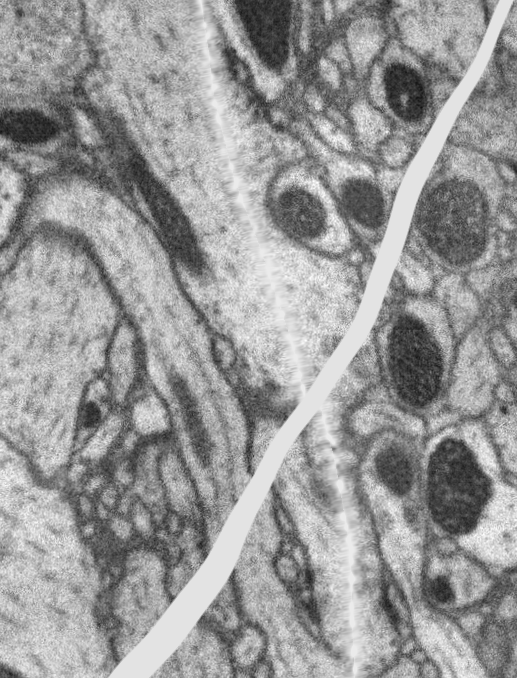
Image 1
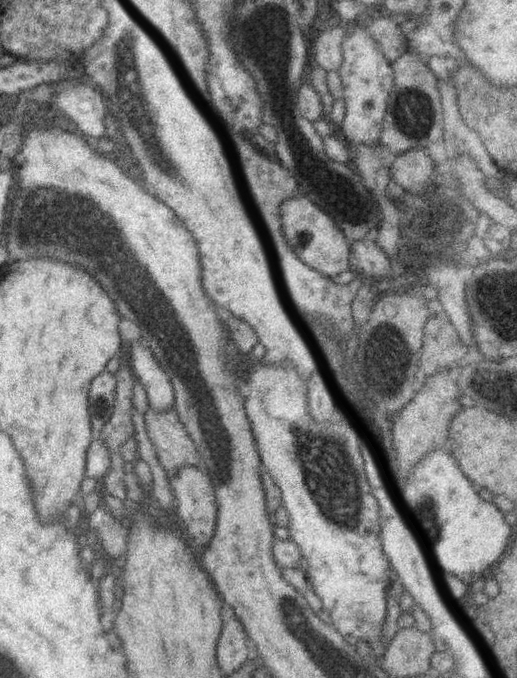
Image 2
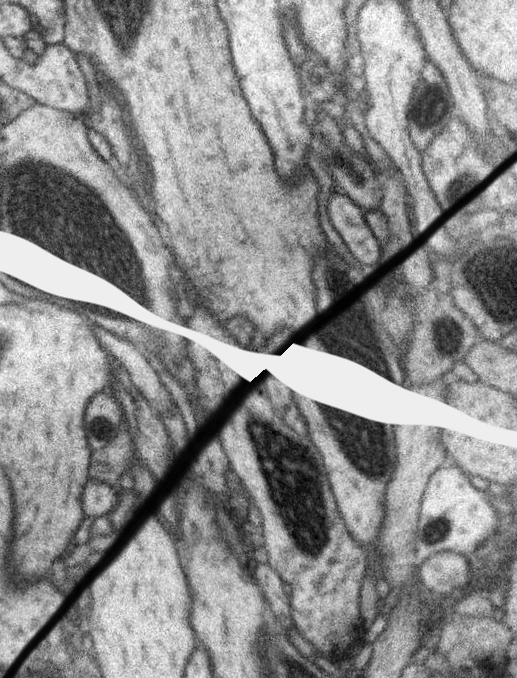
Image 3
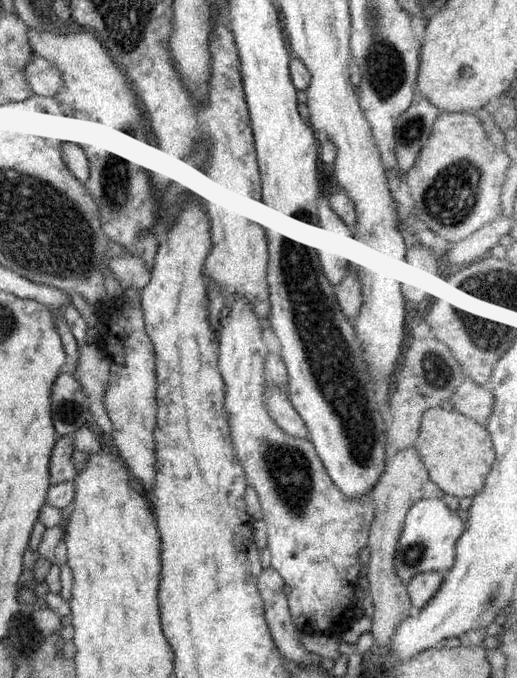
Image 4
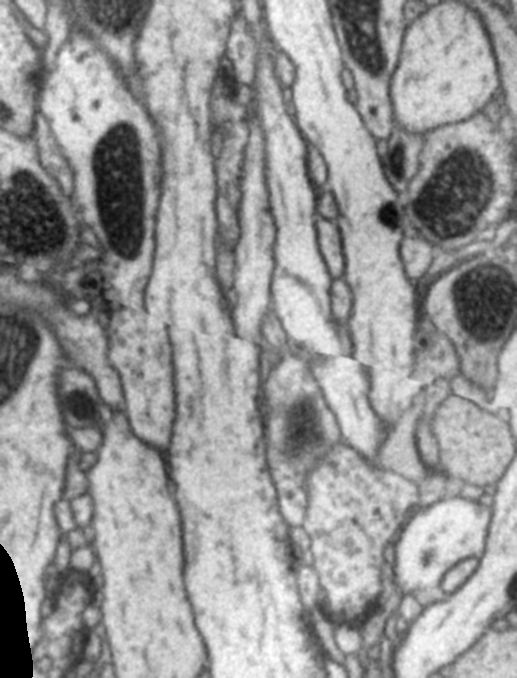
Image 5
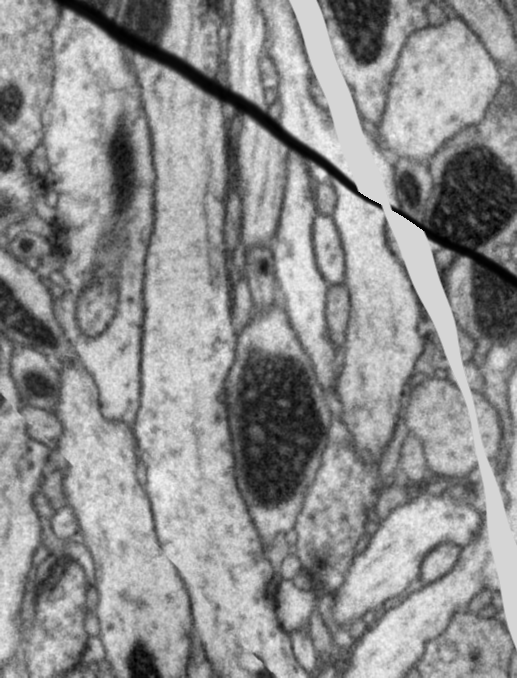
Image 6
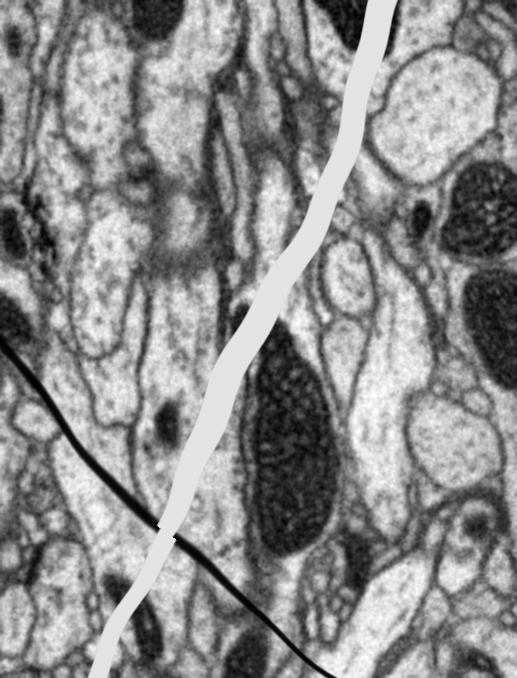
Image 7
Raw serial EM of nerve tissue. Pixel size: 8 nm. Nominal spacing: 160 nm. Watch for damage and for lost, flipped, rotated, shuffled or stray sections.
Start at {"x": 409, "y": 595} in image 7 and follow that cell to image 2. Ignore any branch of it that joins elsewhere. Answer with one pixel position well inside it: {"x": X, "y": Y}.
{"x": 441, "y": 521}

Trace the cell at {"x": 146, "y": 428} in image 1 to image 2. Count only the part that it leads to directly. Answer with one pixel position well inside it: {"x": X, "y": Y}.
{"x": 160, "y": 392}

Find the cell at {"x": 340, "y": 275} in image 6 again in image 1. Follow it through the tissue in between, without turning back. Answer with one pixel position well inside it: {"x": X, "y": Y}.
{"x": 307, "y": 206}

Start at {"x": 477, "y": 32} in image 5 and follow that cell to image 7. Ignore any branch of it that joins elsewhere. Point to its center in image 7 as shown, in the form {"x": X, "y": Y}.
{"x": 441, "y": 106}

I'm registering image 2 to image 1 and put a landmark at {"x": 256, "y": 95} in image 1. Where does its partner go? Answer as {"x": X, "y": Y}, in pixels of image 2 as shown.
{"x": 249, "y": 115}

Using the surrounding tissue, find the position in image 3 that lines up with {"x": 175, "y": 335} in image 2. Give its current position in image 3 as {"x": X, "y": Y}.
{"x": 179, "y": 361}

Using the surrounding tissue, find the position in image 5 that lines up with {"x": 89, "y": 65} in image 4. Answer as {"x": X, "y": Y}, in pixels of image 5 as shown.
{"x": 78, "y": 81}

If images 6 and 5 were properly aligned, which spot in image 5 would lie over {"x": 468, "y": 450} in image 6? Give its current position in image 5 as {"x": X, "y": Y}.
{"x": 480, "y": 466}

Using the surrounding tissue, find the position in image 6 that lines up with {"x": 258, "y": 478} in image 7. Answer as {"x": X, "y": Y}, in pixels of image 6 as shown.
{"x": 239, "y": 458}

